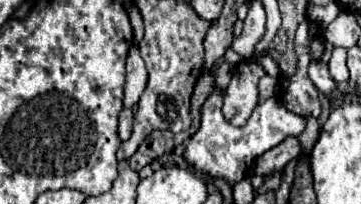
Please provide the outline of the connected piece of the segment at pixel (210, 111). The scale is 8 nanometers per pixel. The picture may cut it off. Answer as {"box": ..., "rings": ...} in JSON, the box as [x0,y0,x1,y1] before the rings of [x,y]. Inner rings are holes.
{"box":[183,87,305,185],"rings":[[[217,87],[203,105],[201,127],[189,139],[183,157],[189,165],[195,167],[195,171],[207,173],[211,177],[221,177],[231,185],[235,185],[237,181],[245,179],[251,173],[251,167],[259,155],[279,145],[285,137],[299,135],[305,129],[305,121],[299,115],[287,111],[285,105],[275,97],[267,99],[263,105],[254,109],[247,123],[241,127],[234,127],[223,117],[221,103],[223,103],[223,91]]]}

